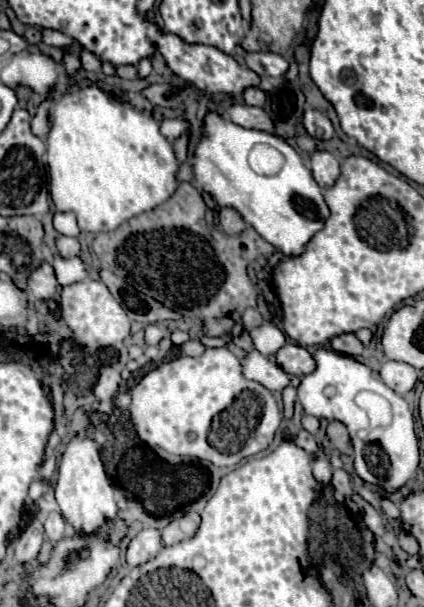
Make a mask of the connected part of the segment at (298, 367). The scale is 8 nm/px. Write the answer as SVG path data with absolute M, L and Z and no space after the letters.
M285 344L283 348L279 348L277 364L287 374L293 374L293 376L305 376L305 374L313 372L313 368L315 368L315 360L299 344Z

